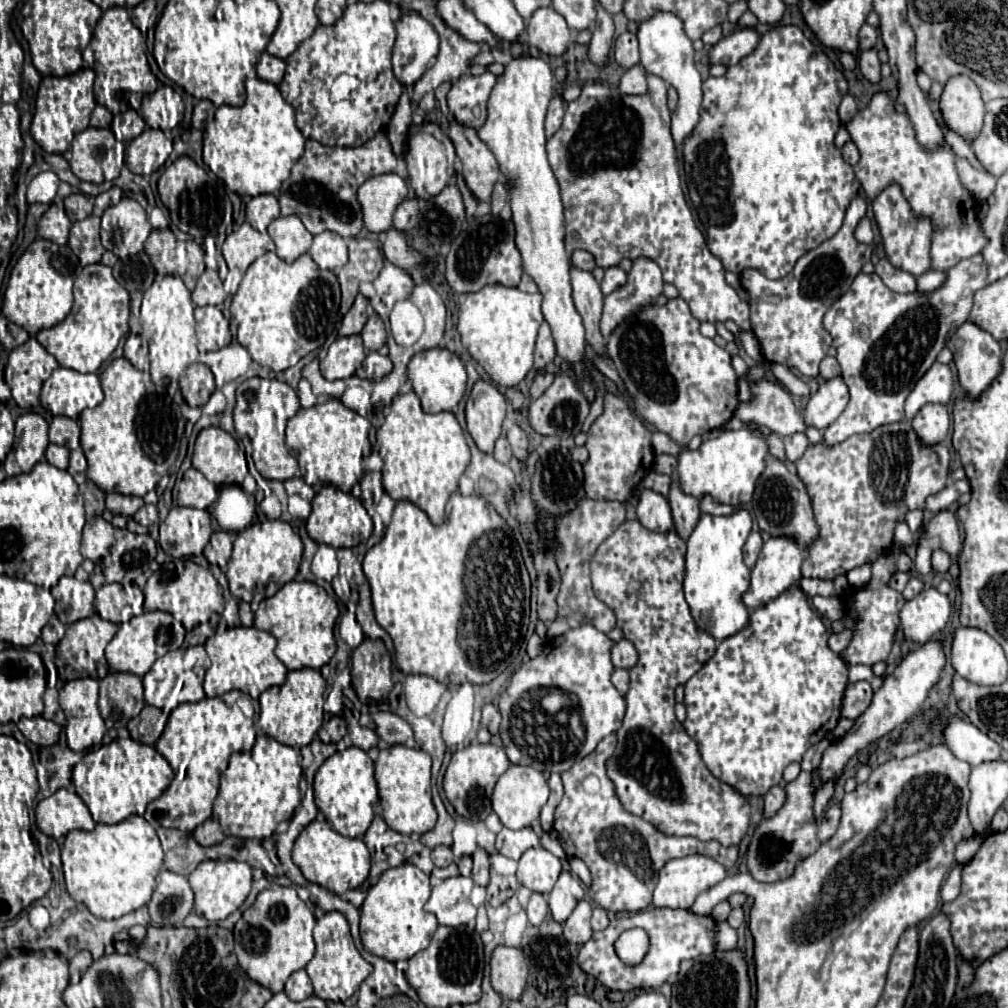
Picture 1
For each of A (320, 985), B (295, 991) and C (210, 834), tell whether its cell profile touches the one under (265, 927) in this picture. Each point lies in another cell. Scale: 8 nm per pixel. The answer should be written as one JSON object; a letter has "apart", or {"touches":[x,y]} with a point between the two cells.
{"A":{"touches":[314,943]},"B":{"touches":[290,975]},"C":"apart"}

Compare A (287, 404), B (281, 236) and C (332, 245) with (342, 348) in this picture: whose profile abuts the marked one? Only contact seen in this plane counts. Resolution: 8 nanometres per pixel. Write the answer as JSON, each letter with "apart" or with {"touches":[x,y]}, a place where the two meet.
{"A":"apart","B":"apart","C":"apart"}

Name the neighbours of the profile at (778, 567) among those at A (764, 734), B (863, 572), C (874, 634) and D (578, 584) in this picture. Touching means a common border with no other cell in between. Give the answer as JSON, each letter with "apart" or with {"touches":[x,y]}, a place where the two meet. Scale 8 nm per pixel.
{"A":{"touches":[774,598]},"B":"apart","C":"apart","D":"apart"}

